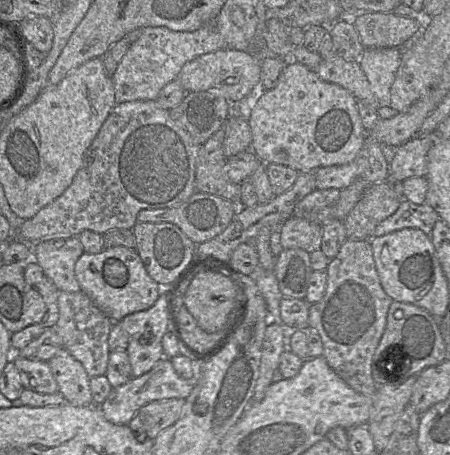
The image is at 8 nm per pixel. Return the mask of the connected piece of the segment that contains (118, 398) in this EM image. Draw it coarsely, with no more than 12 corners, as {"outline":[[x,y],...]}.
{"outline":[[163,357],[149,372],[112,387],[99,406],[127,425],[142,406],[186,399],[195,378],[176,373]]}

